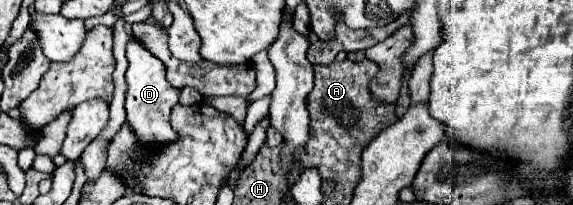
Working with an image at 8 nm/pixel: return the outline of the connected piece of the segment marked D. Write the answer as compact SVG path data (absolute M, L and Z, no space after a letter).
M131 34L127 42L127 100L125 100L125 110L127 110L127 122L137 130L139 138L143 142L173 142L177 134L169 126L169 112L179 100L179 90L173 88L167 78L165 78L165 66L159 58L155 58L145 46Z

